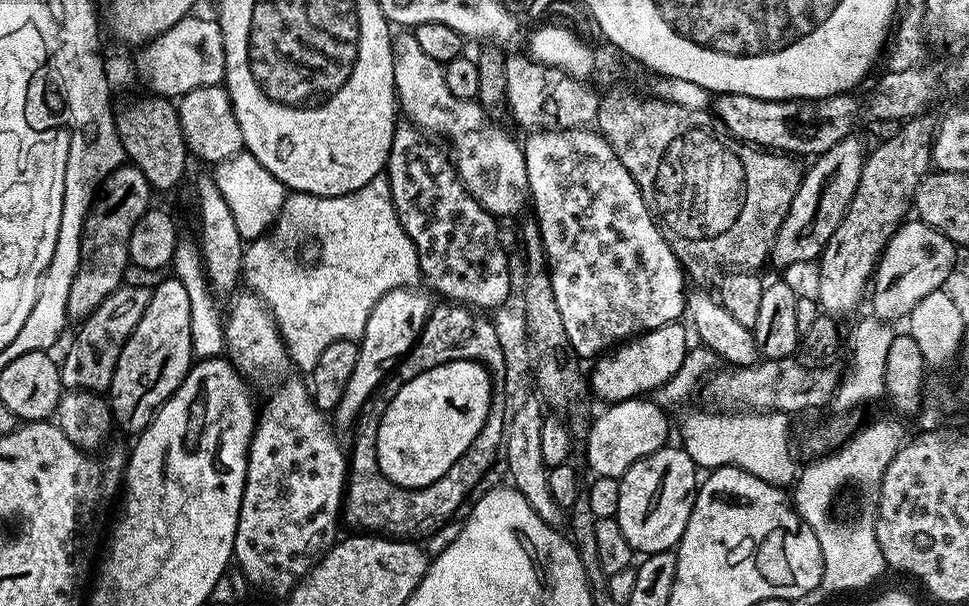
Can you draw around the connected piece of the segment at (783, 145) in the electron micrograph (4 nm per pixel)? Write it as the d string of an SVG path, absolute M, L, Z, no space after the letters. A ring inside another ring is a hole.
M840 92L837 96L827 96L821 100L766 100L750 98L748 95L719 93L713 100L713 113L720 120L725 131L753 147L771 150L781 154L789 154L794 158L821 156L830 146L842 142L842 138L853 135L857 131L856 123L860 120L860 100L856 94Z

